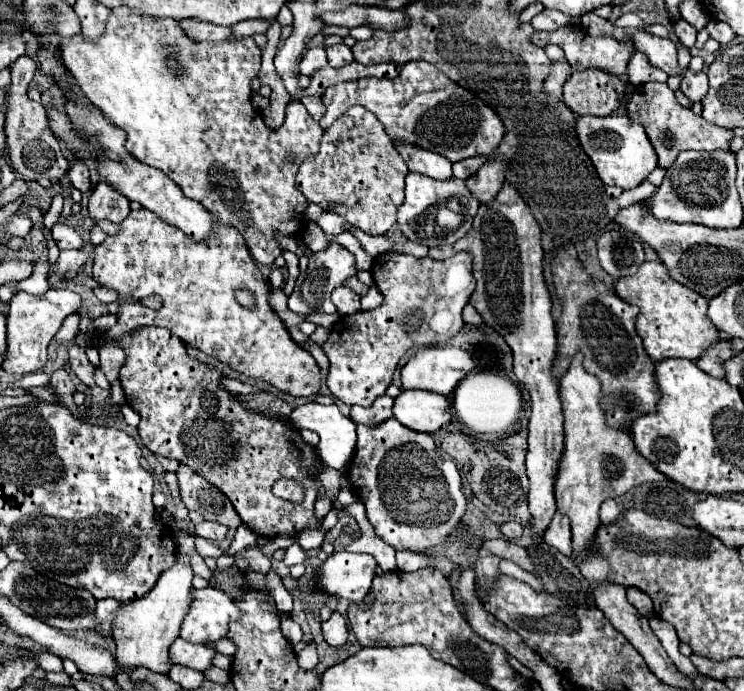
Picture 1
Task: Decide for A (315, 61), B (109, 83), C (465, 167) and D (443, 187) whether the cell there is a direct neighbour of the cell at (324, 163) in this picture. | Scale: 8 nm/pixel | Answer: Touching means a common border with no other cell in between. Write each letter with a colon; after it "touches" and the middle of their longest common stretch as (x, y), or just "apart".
A: apart
B: touches (298, 169)
C: apart
D: touches (403, 198)

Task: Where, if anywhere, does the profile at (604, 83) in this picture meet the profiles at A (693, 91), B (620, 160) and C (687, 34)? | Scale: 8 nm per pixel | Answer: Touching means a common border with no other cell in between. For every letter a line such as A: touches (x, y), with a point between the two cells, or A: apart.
A: apart
B: touches (594, 115)
C: apart

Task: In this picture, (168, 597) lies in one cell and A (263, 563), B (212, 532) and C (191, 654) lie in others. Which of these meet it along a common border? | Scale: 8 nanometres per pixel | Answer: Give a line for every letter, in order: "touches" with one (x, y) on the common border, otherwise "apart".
A: apart
B: apart
C: touches (168, 650)

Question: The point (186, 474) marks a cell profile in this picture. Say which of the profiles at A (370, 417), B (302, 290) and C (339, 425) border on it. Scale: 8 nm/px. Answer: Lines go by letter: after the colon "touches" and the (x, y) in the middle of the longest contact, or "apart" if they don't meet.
A: apart
B: apart
C: apart

